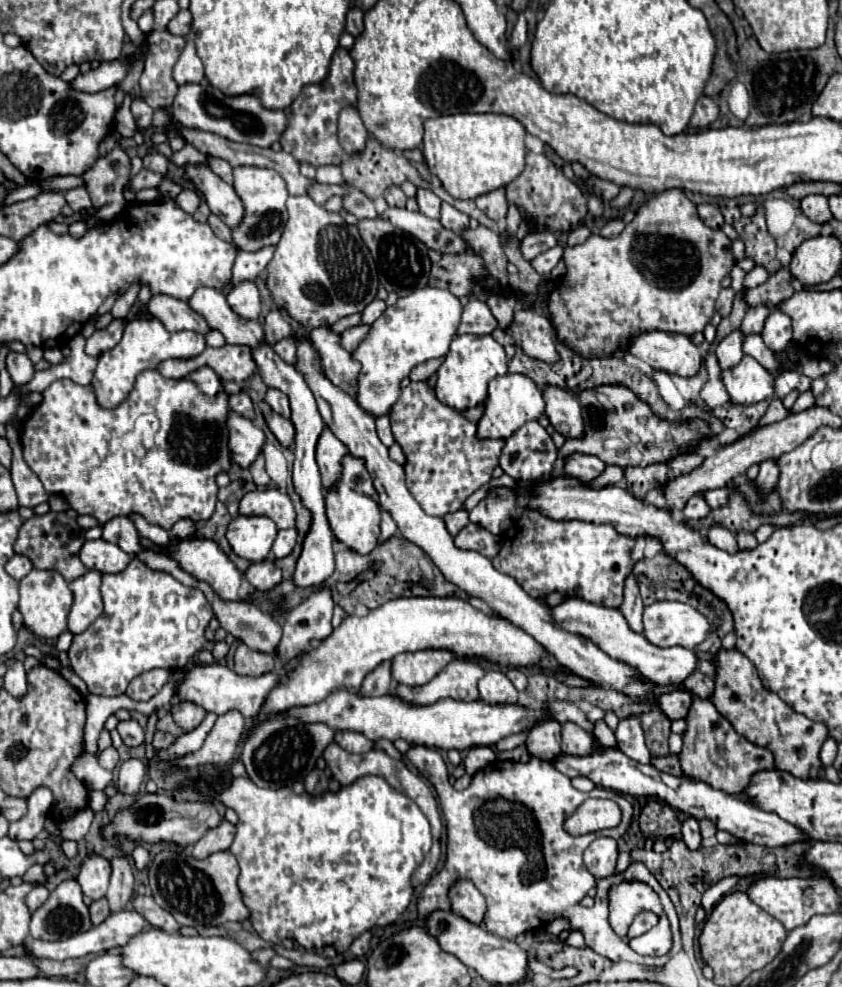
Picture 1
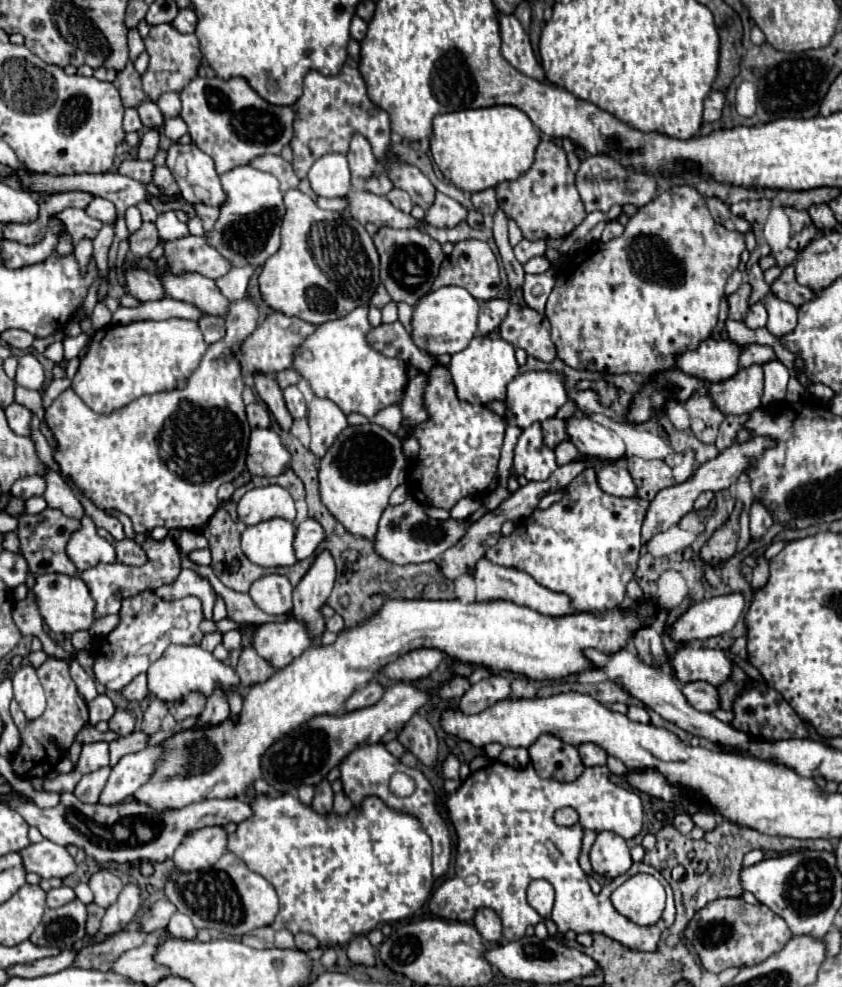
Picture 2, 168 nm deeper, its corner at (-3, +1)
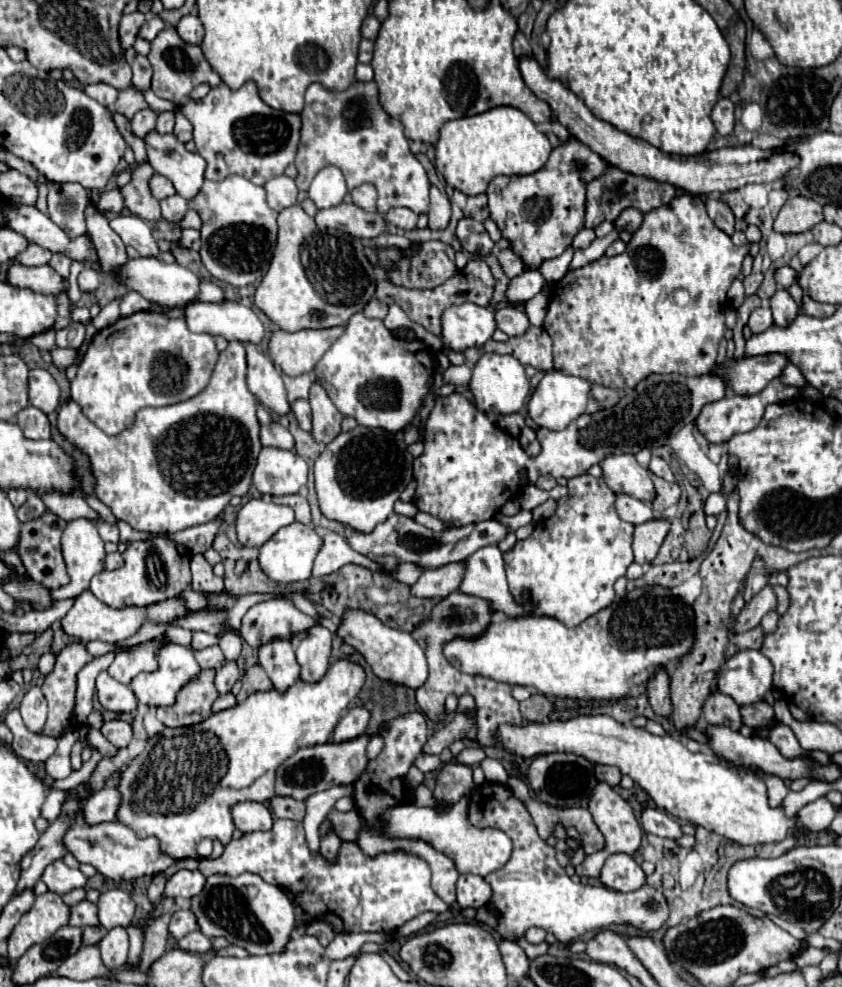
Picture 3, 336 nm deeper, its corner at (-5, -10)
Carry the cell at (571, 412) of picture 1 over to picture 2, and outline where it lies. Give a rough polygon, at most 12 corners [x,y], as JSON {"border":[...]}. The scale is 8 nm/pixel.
{"border":[[590,416],[566,418],[580,454],[620,460],[622,438]]}

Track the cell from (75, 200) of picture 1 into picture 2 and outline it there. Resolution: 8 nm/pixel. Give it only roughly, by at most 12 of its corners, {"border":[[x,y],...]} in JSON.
{"border":[[92,198],[86,214],[112,224],[116,218],[114,204],[110,200]]}

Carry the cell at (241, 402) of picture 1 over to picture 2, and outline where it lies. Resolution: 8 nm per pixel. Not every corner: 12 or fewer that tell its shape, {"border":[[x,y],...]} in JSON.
{"border":[[262,402],[246,406],[252,428],[268,428],[270,412]]}

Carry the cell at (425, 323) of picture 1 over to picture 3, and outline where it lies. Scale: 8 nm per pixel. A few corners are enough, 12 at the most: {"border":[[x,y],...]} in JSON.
{"border":[[490,307],[444,311],[442,343],[480,347],[496,329]]}

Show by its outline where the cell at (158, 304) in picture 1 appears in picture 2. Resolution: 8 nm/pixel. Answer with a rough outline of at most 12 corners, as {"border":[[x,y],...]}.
{"border":[[132,266],[126,272],[138,300],[166,298],[162,282]]}

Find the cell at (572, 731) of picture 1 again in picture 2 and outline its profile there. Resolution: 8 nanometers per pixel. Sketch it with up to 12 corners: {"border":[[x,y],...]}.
{"border":[[580,744],[584,766],[604,766],[608,754],[598,744]]}

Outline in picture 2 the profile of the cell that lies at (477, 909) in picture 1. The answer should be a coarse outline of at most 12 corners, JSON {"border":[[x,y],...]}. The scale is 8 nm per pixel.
{"border":[[478,908],[474,926],[490,946],[502,940],[494,910]]}

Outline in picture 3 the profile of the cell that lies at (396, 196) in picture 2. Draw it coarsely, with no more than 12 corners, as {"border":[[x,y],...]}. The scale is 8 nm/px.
{"border":[[406,207],[386,213],[400,229],[416,229],[418,215]]}

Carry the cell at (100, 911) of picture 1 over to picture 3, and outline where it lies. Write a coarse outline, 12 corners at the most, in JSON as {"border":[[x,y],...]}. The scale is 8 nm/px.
{"border":[[102,925],[82,929],[82,945],[96,945],[108,931]]}

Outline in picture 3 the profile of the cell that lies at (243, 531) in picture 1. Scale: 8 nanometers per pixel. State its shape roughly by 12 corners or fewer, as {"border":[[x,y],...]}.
{"border":[[302,523],[260,547],[260,567],[280,583],[306,581],[322,537]]}

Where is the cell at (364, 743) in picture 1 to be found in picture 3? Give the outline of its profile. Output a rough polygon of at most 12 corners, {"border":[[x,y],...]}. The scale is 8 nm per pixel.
{"border":[[420,755],[414,761],[422,773],[440,769],[436,755]]}

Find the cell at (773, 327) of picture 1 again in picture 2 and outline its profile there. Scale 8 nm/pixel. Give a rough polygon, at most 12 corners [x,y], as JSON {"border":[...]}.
{"border":[[772,292],[764,304],[766,328],[782,338],[796,328],[798,308]]}

